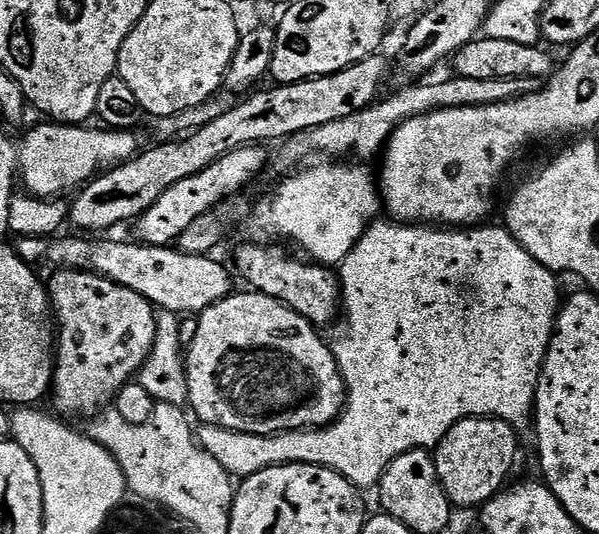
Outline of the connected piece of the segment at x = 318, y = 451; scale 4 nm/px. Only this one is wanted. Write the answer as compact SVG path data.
M388 219L380 220L369 225L369 231L361 235L359 242L339 265L343 320L345 316L346 322L349 323L349 328L343 329L338 334L337 341L332 341L331 344L333 357L337 359L341 376L345 380L345 407L341 409L341 415L324 428L276 432L273 436L243 434L226 428L214 431L212 454L215 461L233 478L254 476L263 470L284 464L314 464L335 470L359 490L376 489L381 483L381 475L385 473L387 466L391 466L396 456L402 456L416 448L436 449L441 439L461 420L470 420L472 416L492 416L495 420L502 420L514 426L522 426L521 424L527 423L528 420L530 423L535 412L541 367L553 337L559 305L563 300L563 296L557 293L558 277L549 268L535 262L535 258L531 258L531 254L527 254L527 250L519 246L519 242L504 226L422 226L390 222Z

